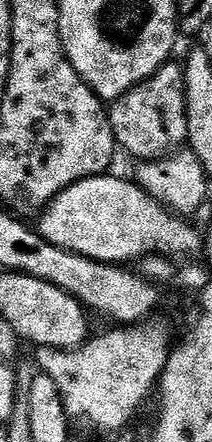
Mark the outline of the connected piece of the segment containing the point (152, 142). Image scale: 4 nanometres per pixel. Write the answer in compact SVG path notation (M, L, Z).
M167 61L142 83L135 84L134 88L136 93L125 91L109 104L108 114L115 144L130 155L146 159L142 161L151 160L148 158L152 155L159 156L168 149L169 143L185 144L186 92L183 68L179 64L177 67L174 61Z

